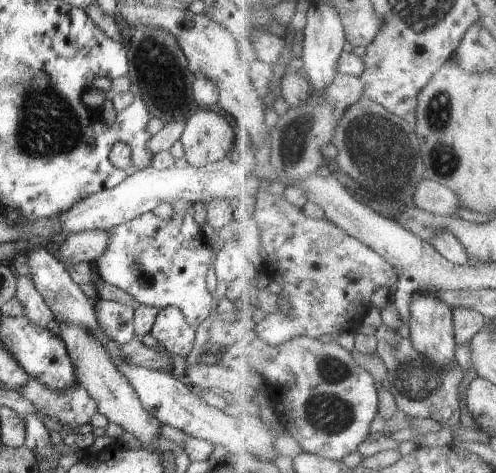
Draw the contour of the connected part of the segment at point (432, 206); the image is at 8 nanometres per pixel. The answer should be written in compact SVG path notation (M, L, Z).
M428 178L419 184L413 203L434 214L454 216L458 216L456 212L461 206L461 200L456 191Z

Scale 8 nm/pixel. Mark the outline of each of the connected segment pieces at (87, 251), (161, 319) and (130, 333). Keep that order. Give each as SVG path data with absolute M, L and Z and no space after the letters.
M85 230L69 234L59 244L60 261L66 265L94 264L108 248L110 233L107 230Z
M170 305L160 309L150 334L158 340L164 351L187 357L195 344L195 329L186 322L180 309Z
M99 298L95 303L95 311L99 328L114 343L123 345L135 337L135 311L131 307Z

